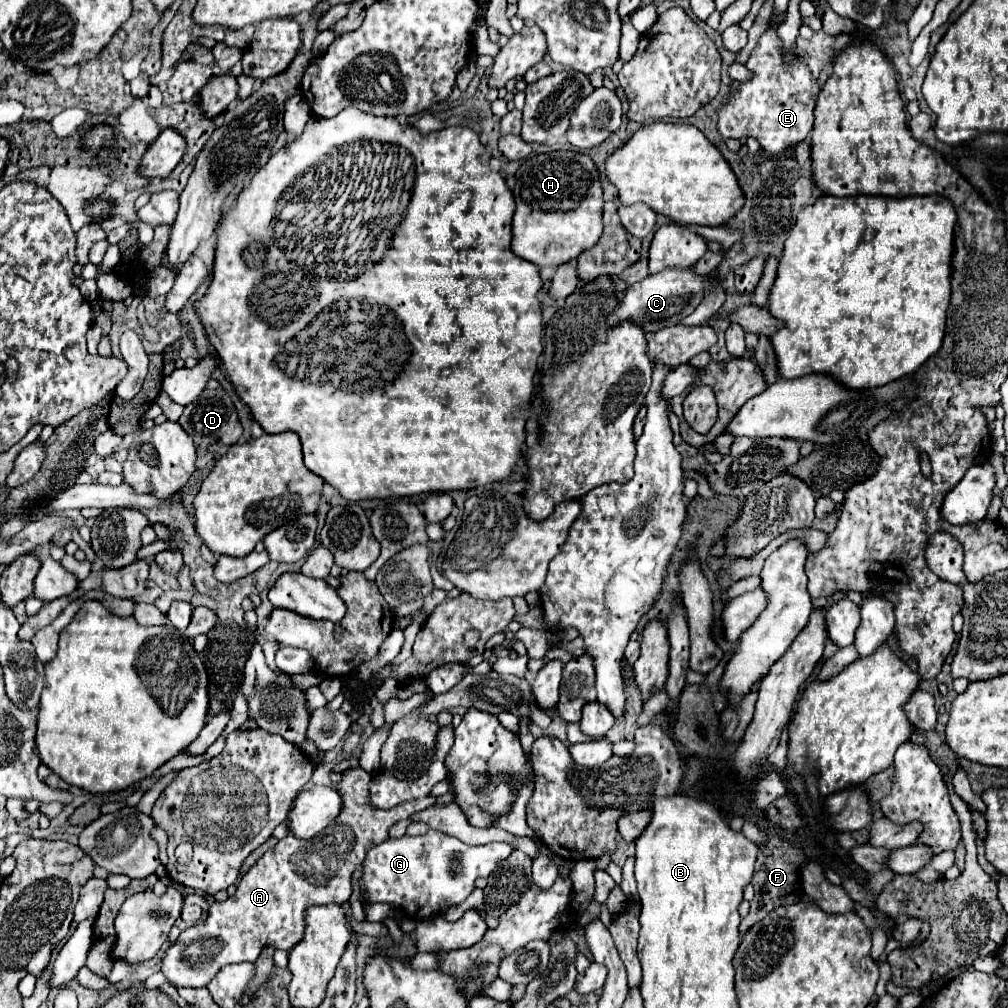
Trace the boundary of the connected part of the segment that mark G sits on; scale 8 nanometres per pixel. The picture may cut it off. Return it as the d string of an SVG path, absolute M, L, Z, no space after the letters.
M430 829L420 837L400 837L388 839L378 847L372 847L364 859L364 875L360 881L360 893L372 903L390 903L402 909L410 919L422 921L434 917L450 907L466 901L472 893L476 879L488 877L500 861L512 853L508 843L488 843L488 845L466 845L460 839L446 835L442 831Z

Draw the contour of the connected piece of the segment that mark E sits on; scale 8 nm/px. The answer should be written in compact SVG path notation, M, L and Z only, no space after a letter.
M766 31L746 67L754 73L752 81L740 83L740 87L730 95L728 103L718 111L718 131L724 139L730 137L756 137L762 145L762 151L770 157L784 153L788 147L794 147L798 141L804 141L814 123L814 105L820 87L812 79L812 73L798 59L792 65L784 65L780 53L780 39L776 31Z

